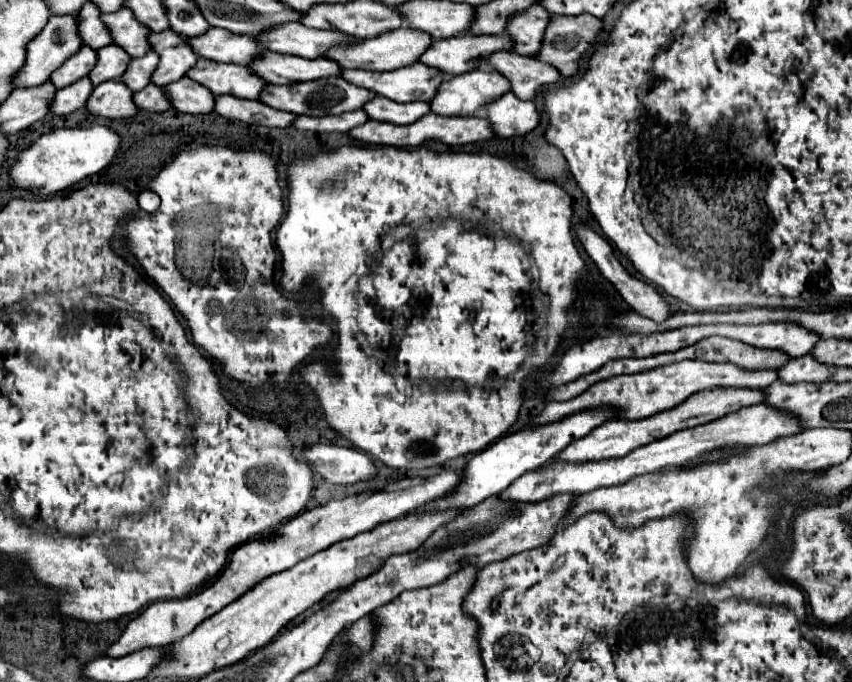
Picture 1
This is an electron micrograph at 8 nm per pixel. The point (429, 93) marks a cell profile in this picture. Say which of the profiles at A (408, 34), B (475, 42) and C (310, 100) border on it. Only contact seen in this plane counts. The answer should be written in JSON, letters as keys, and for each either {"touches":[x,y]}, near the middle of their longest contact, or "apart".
{"A":{"touches":[380,70]},"B":{"touches":[434,67]},"C":{"touches":[359,86]}}

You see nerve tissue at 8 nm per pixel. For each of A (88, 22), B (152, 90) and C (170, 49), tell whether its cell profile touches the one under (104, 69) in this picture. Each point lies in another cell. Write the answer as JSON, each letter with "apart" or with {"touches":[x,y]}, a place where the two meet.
{"A":{"touches":[105,45]},"B":"apart","C":"apart"}

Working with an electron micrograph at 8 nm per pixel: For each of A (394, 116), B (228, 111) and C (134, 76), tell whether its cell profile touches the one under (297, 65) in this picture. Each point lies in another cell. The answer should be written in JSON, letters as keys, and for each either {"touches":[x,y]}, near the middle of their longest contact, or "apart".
{"A":"apart","B":"apart","C":"apart"}

